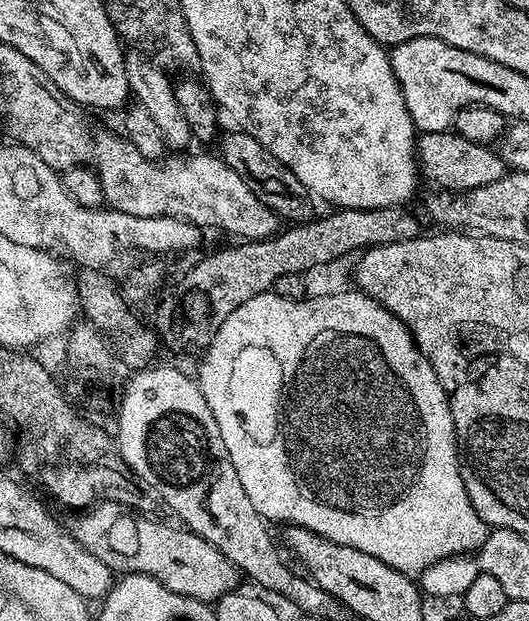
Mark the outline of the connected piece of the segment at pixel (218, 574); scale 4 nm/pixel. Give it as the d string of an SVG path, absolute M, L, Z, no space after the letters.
M99 502L77 513L70 523L70 531L90 556L98 556L112 571L121 575L145 574L170 588L170 592L209 604L233 593L242 582L242 575L233 562L193 530L167 526L156 518L135 514L120 502Z

